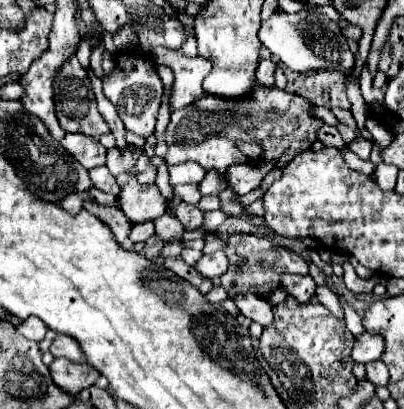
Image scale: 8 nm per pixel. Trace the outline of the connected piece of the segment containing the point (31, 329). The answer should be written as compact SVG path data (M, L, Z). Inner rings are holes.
M30 316L30 318L26 318L22 324L18 324L16 326L18 328L18 332L22 334L22 336L26 336L28 340L34 340L34 342L40 342L42 338L44 338L44 334L46 334L46 324L42 324L42 320L38 320L38 318L34 318L34 316Z

